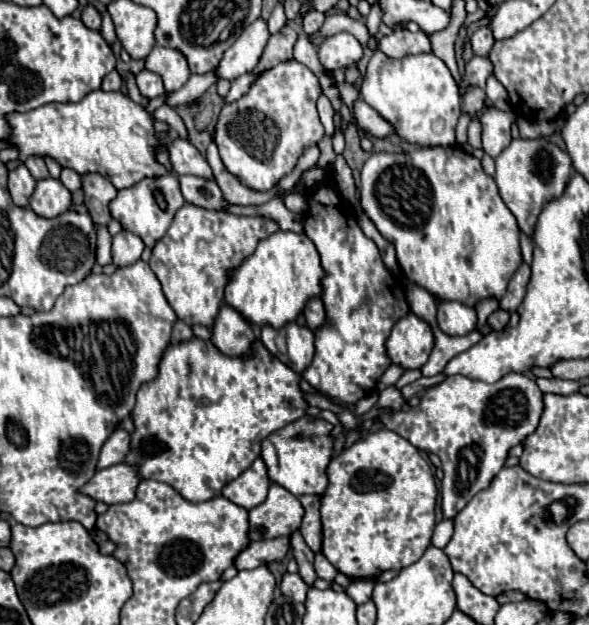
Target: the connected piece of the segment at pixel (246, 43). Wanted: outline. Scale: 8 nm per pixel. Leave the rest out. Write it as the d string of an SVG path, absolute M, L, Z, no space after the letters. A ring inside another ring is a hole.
M259 18L251 26L247 26L247 30L243 30L243 34L237 38L237 42L233 46L229 46L227 52L223 54L223 62L219 64L217 76L233 80L241 74L251 72L255 68L255 64L259 62L267 42L269 42L269 36L271 34L269 34L267 22L263 18Z

